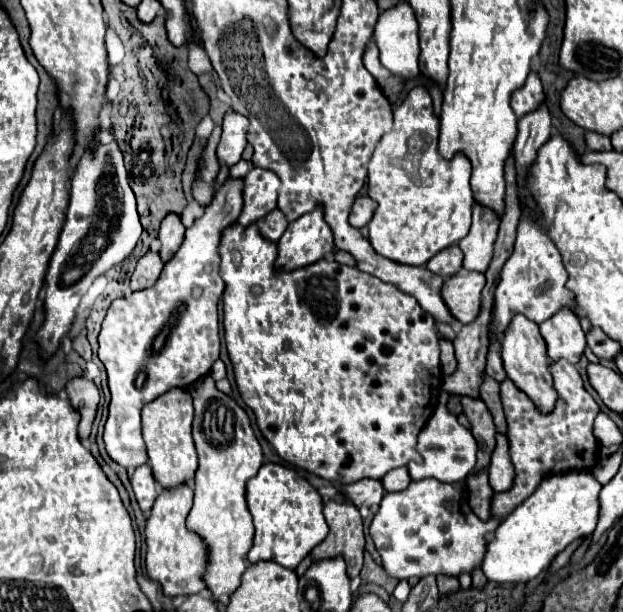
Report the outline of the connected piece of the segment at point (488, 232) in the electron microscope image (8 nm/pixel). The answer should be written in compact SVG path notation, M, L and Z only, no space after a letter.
M474 204L472 208L472 226L470 232L458 242L464 252L464 268L486 272L492 258L492 244L496 240L500 216L482 204Z

